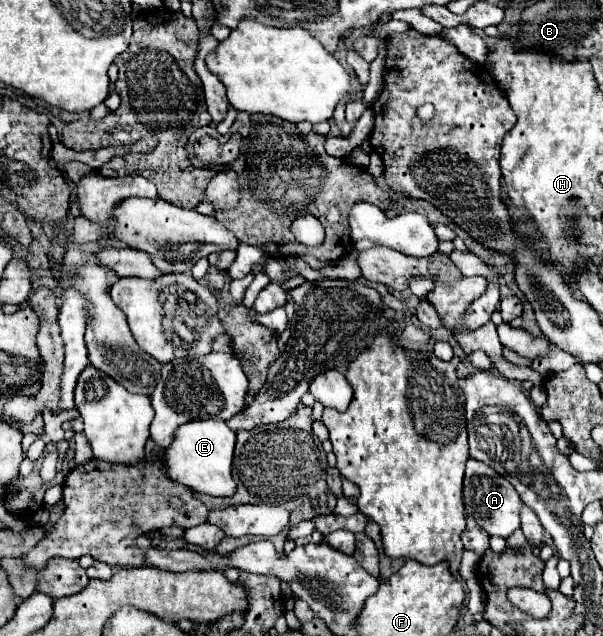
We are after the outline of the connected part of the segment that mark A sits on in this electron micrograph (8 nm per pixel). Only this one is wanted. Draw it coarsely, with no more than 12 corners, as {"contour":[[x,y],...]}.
{"contour":[[468,459],[464,509],[490,537],[508,539],[524,507],[488,465]]}

